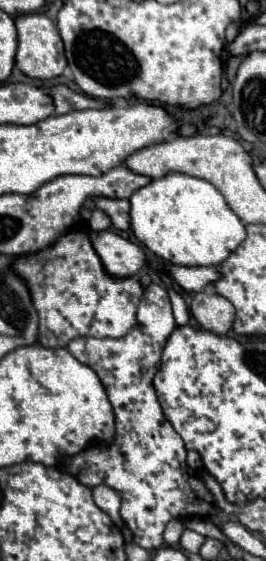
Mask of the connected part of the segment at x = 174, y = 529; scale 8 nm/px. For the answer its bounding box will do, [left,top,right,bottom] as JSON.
[163,520,185,544]

